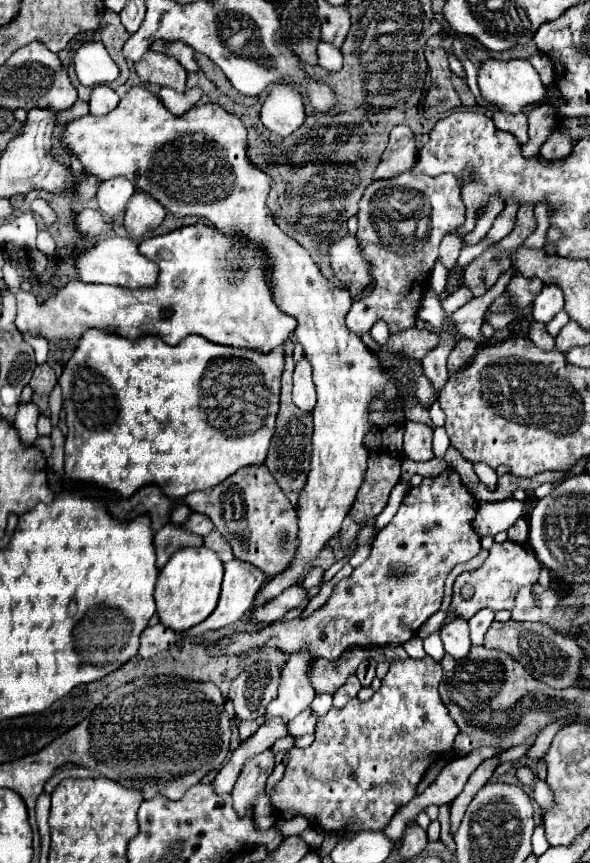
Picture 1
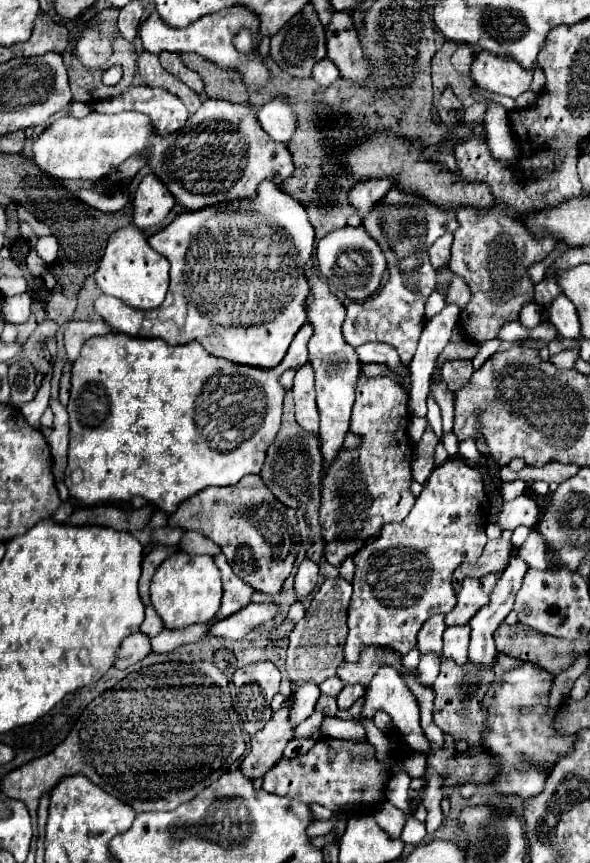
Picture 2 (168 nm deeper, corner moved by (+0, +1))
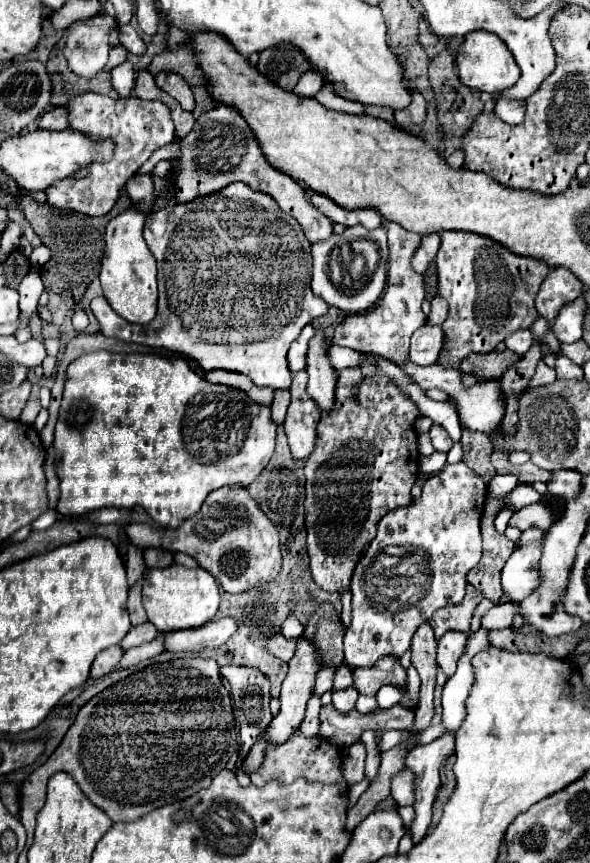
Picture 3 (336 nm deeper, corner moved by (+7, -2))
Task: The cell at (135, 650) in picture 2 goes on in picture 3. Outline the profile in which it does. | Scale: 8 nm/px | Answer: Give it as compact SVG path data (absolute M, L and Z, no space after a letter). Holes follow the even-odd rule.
M117 645L101 651L101 653L95 657L93 665L91 665L91 677L101 677L101 675L111 673L111 671L117 667L117 663L121 661L121 655L123 655L123 649L117 647Z

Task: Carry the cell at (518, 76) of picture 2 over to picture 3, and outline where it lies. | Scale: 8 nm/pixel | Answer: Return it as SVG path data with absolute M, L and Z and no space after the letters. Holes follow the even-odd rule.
M471 31L465 35L459 51L457 51L457 69L459 69L459 79L463 85L487 93L501 93L509 87L513 87L519 79L519 67L513 59L513 53L507 49L501 39L489 31Z

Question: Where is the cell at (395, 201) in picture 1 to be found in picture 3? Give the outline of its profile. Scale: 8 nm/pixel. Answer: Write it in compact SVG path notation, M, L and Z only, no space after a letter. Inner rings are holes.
M383 221L389 233L389 277L387 277L387 287L383 291L383 297L377 301L375 309L367 313L357 313L357 315L347 315L337 327L333 335L333 343L341 347L349 347L353 351L361 353L375 353L385 359L391 359L395 363L403 363L409 355L409 339L411 335L425 325L425 313L421 311L421 303L425 299L425 285L423 285L423 275L415 273L409 267L409 259L413 257L413 251L417 249L419 235L405 231L397 223Z

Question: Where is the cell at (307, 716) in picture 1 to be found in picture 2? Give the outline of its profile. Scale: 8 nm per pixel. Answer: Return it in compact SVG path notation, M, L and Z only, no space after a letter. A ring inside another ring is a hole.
M320 696L318 698L318 704L316 704L316 710L318 712L324 712L326 716L334 716L338 712L336 698L332 698L332 696Z

